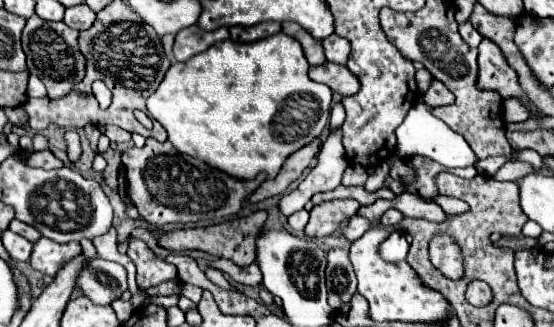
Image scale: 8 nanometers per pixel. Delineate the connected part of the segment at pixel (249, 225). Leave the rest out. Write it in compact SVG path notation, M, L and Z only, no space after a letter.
M256 211L248 217L242 219L234 219L228 223L220 223L220 225L210 225L204 229L176 229L166 233L158 243L170 251L184 251L184 249L200 249L206 251L214 257L222 257L222 259L230 259L240 267L246 267L250 263L256 261L256 237L260 237L260 233L264 231L268 213L266 211Z

